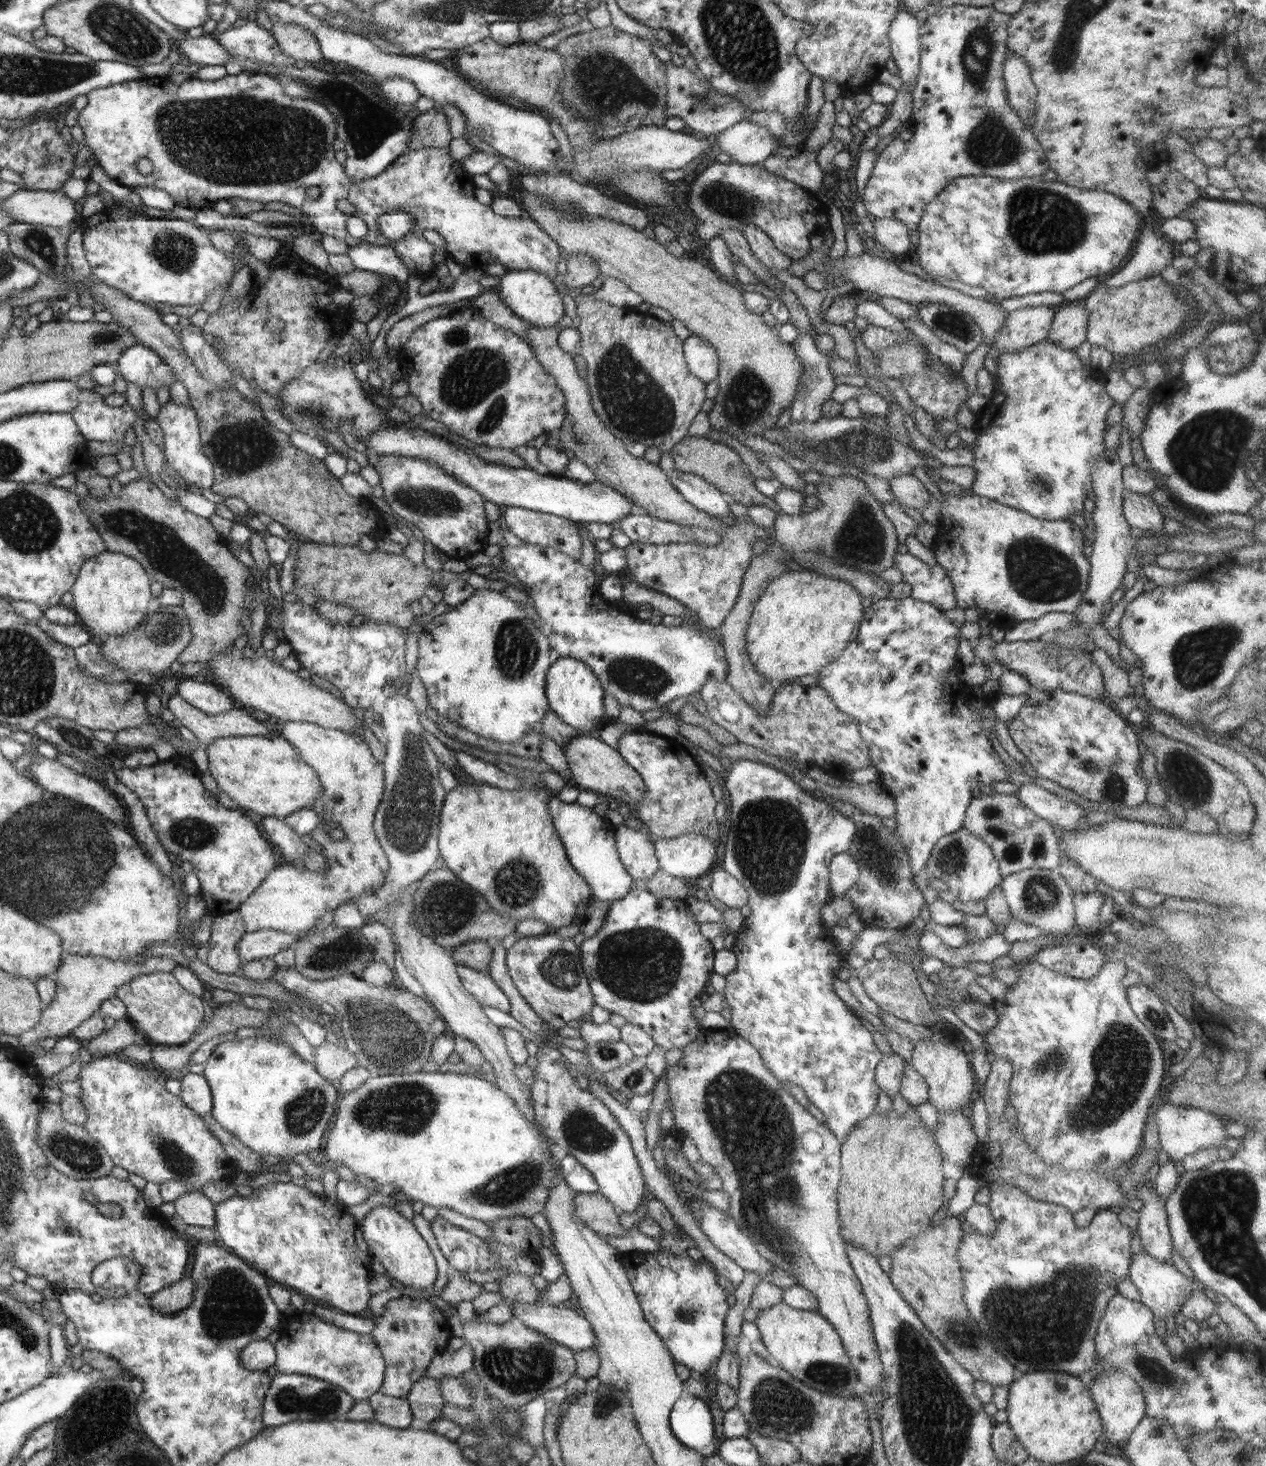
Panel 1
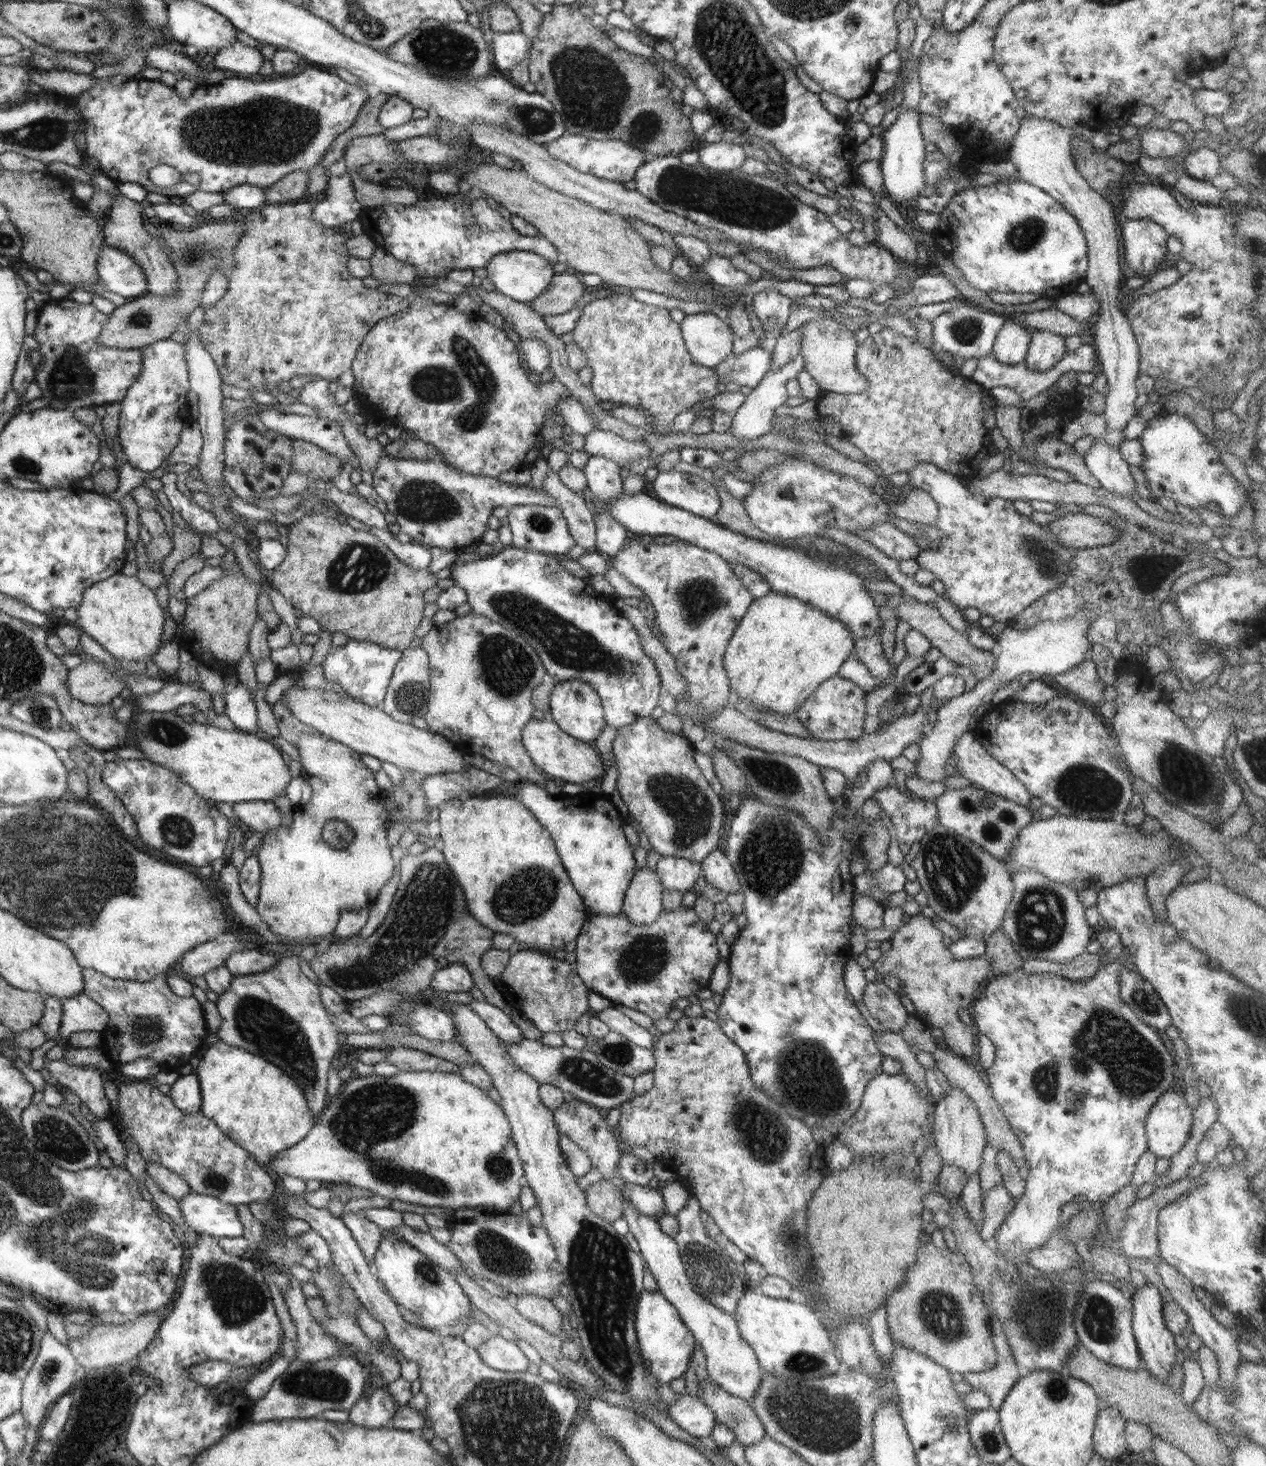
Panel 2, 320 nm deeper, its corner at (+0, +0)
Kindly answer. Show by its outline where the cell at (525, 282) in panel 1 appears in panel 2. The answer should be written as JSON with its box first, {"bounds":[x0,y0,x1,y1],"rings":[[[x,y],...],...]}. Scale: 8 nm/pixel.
{"bounds":[485,250,555,303],"rings":[[[513,250],[495,254],[485,269],[498,292],[518,302],[530,303],[550,284],[555,275],[552,267],[542,255]]]}

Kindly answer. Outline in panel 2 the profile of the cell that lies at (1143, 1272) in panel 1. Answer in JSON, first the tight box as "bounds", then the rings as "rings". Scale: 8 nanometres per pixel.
{"bounds":[1131,1283,1176,1384],"rings":[[[1146,1283],[1144,1287],[1135,1288],[1131,1298],[1133,1304],[1133,1333],[1138,1347],[1139,1358],[1143,1360],[1143,1366],[1154,1378],[1164,1384],[1169,1384],[1168,1376],[1170,1369],[1176,1363],[1176,1344],[1174,1334],[1166,1328],[1162,1307],[1165,1299],[1161,1297],[1160,1291],[1152,1283]]]}

